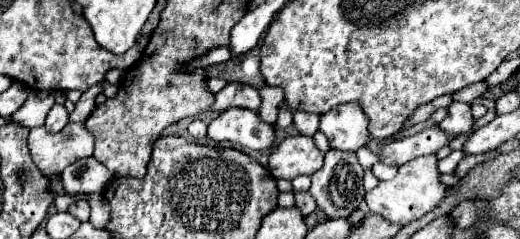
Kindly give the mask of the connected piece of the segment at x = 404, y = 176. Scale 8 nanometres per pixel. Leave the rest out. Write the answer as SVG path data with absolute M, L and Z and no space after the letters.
M436 155L418 157L406 165L400 167L396 177L392 181L380 181L372 191L366 193L366 203L370 207L370 213L376 213L392 223L410 223L414 219L420 219L428 211L432 211L442 197L446 195L446 185L438 181L438 169L436 169Z

